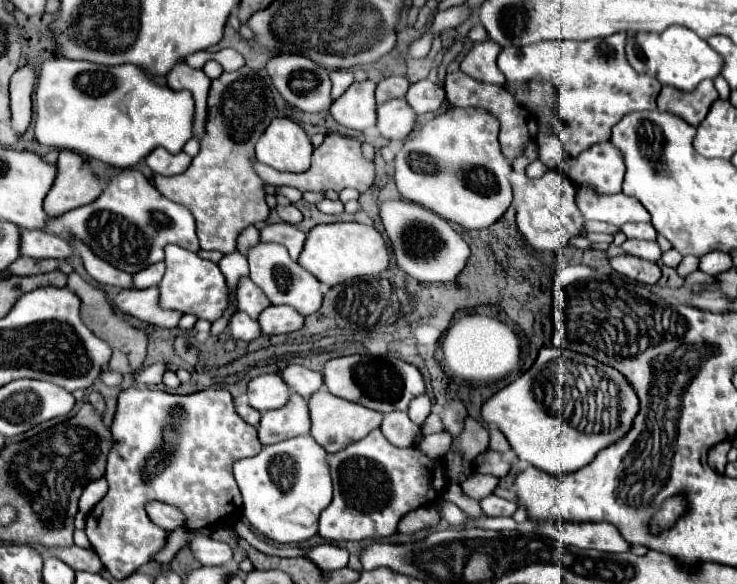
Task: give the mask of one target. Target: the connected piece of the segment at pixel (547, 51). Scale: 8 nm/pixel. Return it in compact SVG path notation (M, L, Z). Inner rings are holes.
M626 33L590 41L542 41L522 49L504 47L498 55L498 67L508 83L524 83L528 79L554 83L560 97L560 109L552 117L552 125L568 157L576 157L598 141L608 141L612 127L626 113L656 109L656 97L662 85L630 69L624 57L624 41Z

